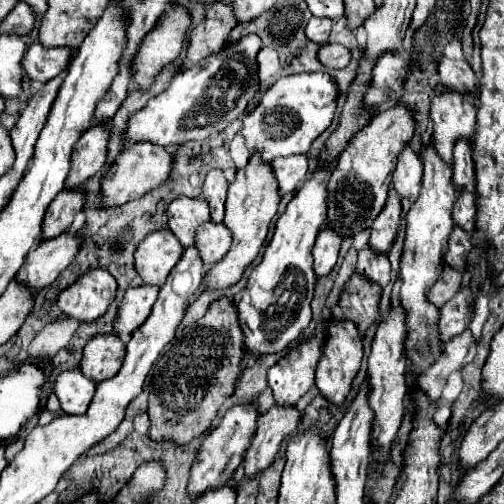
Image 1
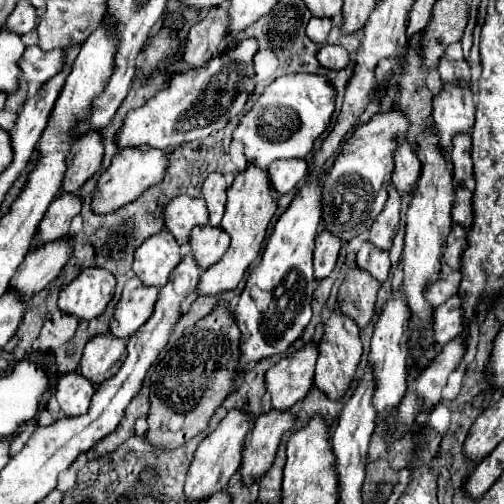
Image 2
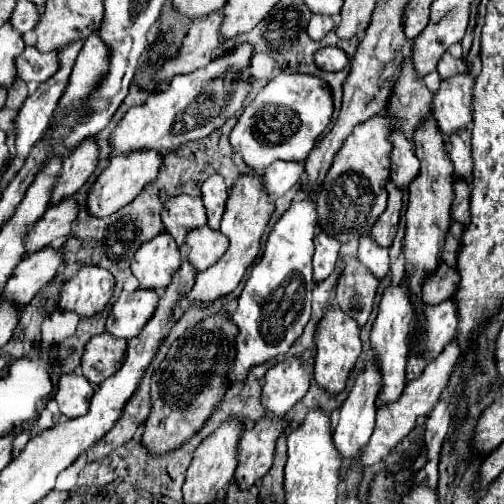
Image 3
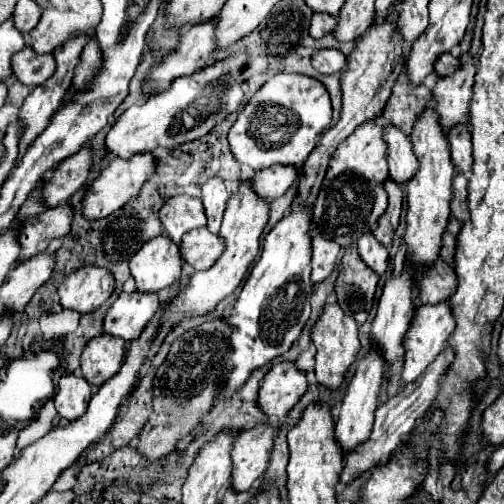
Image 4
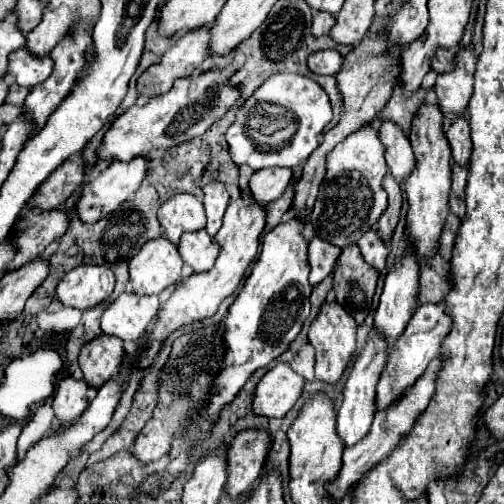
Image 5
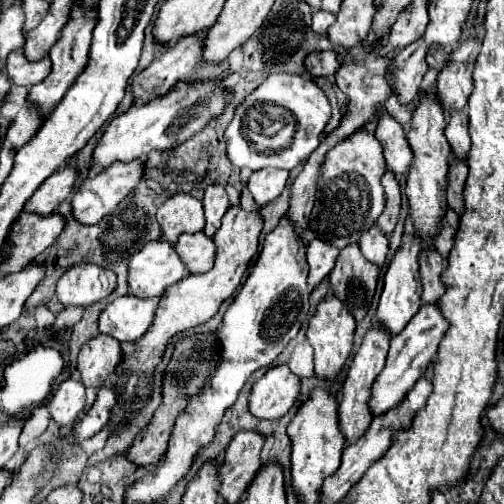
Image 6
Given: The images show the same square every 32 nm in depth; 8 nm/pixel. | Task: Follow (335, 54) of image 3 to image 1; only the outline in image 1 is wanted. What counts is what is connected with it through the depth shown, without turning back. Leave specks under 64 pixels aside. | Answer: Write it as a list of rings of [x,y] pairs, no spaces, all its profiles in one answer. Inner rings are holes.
[[[324,44],[318,50],[318,60],[326,68],[346,68],[350,62],[350,50],[340,44]]]

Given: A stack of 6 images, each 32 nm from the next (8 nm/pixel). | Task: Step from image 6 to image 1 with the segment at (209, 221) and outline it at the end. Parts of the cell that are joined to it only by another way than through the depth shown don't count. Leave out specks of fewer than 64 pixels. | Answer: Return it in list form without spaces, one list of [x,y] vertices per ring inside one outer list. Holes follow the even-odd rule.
[[[212,170],[208,172],[204,186],[202,186],[202,196],[206,198],[210,206],[210,216],[214,224],[220,224],[224,218],[224,202],[226,202],[226,188],[228,182],[224,178],[222,170]]]

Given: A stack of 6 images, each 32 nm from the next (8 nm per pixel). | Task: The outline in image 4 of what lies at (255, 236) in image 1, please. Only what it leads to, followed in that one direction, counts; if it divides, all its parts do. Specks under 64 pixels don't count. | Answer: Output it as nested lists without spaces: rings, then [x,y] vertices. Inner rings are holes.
[[[246,182],[246,184],[240,184],[238,188],[238,194],[234,194],[230,200],[228,200],[228,208],[224,212],[224,220],[222,220],[222,228],[218,232],[218,236],[224,240],[224,252],[222,256],[216,260],[216,264],[210,268],[210,270],[204,270],[204,272],[194,272],[190,276],[190,284],[186,284],[184,288],[180,288],[166,304],[164,308],[164,318],[160,322],[160,330],[158,330],[158,336],[160,332],[168,332],[168,330],[174,330],[182,320],[186,318],[192,318],[192,316],[204,316],[204,314],[210,314],[216,310],[216,306],[226,298],[230,296],[242,282],[248,266],[254,262],[254,258],[258,256],[258,250],[260,250],[260,236],[264,232],[264,226],[268,222],[268,212],[270,212],[270,206],[268,202],[264,202],[254,190],[252,190],[252,184]]]

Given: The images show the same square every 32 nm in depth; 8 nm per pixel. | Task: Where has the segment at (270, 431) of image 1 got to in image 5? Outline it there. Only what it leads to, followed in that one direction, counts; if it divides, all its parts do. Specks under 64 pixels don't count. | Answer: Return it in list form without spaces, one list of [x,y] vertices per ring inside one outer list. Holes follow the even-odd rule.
[[[244,430],[234,436],[228,446],[228,484],[224,492],[236,500],[246,494],[266,464],[266,448],[270,434],[266,430]]]

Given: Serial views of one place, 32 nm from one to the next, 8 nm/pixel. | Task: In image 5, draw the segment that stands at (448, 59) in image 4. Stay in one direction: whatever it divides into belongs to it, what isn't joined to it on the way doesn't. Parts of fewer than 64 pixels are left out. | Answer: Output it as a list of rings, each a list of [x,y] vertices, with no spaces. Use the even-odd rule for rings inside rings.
[[[440,50],[432,60],[430,60],[430,66],[436,70],[436,72],[446,72],[454,66],[454,60],[452,60],[452,52],[448,50]]]

